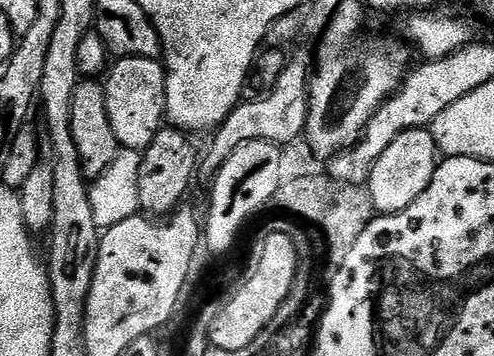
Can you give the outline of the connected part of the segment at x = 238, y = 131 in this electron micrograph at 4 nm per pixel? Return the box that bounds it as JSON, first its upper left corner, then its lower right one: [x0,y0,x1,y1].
[202,51,310,180]

